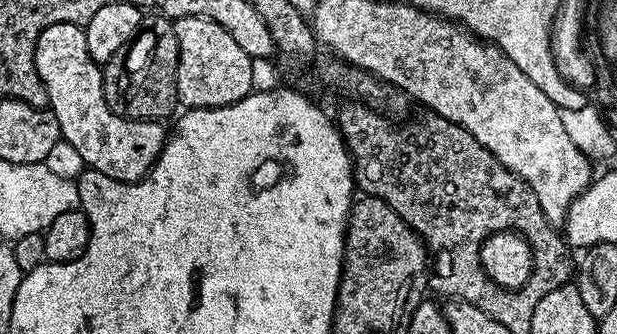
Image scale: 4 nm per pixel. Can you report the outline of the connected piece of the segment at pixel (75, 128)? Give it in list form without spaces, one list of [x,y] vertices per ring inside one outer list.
[[[77,24],[48,26],[48,30],[44,30],[44,34],[40,34],[36,42],[34,61],[40,74],[40,82],[44,82],[48,90],[49,109],[56,122],[60,122],[62,139],[76,146],[86,167],[100,170],[100,174],[108,174],[108,178],[116,178],[120,182],[135,184],[137,180],[144,180],[166,144],[168,128],[165,128],[165,123],[156,120],[130,120],[127,116],[117,116],[110,109],[102,89],[102,68],[88,54],[85,27]]]

